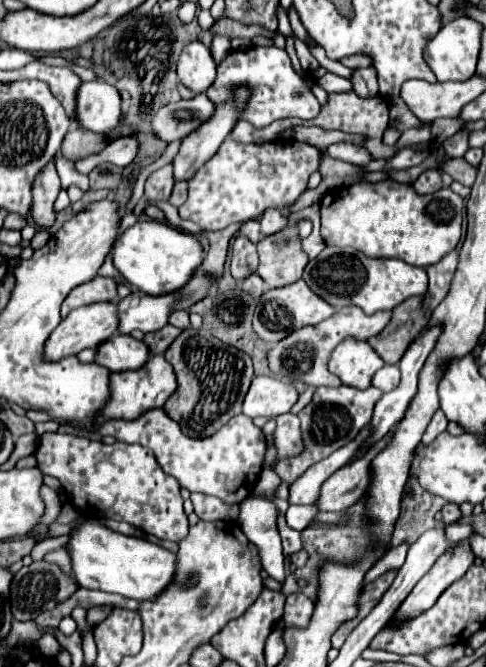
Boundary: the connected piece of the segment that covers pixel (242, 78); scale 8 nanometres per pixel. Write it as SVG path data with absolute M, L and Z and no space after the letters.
M249 46L243 50L231 50L225 56L217 68L215 82L207 90L207 96L215 104L227 104L233 100L237 88L247 86L249 98L239 112L239 120L245 120L255 128L265 128L279 118L311 120L319 114L319 102L309 88L311 80L311 76L303 78L295 72L287 50L277 46Z

